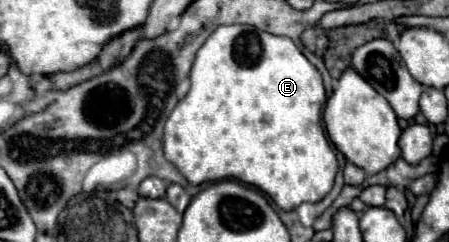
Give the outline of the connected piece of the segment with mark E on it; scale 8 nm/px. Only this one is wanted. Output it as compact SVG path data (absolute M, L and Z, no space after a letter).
M247 24L221 26L197 50L197 56L195 56L195 62L193 62L189 78L191 78L191 88L189 88L187 96L183 100L179 100L179 104L175 106L171 116L167 118L165 136L163 136L163 152L165 152L165 158L171 164L175 164L179 168L179 172L191 184L197 186L197 184L203 184L203 182L217 182L217 180L235 178L235 180L239 180L243 184L255 186L261 192L265 192L281 210L293 210L303 202L319 202L331 192L333 180L335 180L335 174L337 174L337 158L335 158L335 152L331 150L331 146L327 142L327 136L325 136L325 130L321 126L321 112L323 112L323 104L327 100L325 86L323 86L319 70L301 54L299 48L293 48L293 42L289 38L273 36L269 32L257 30L257 28L247 26Z

